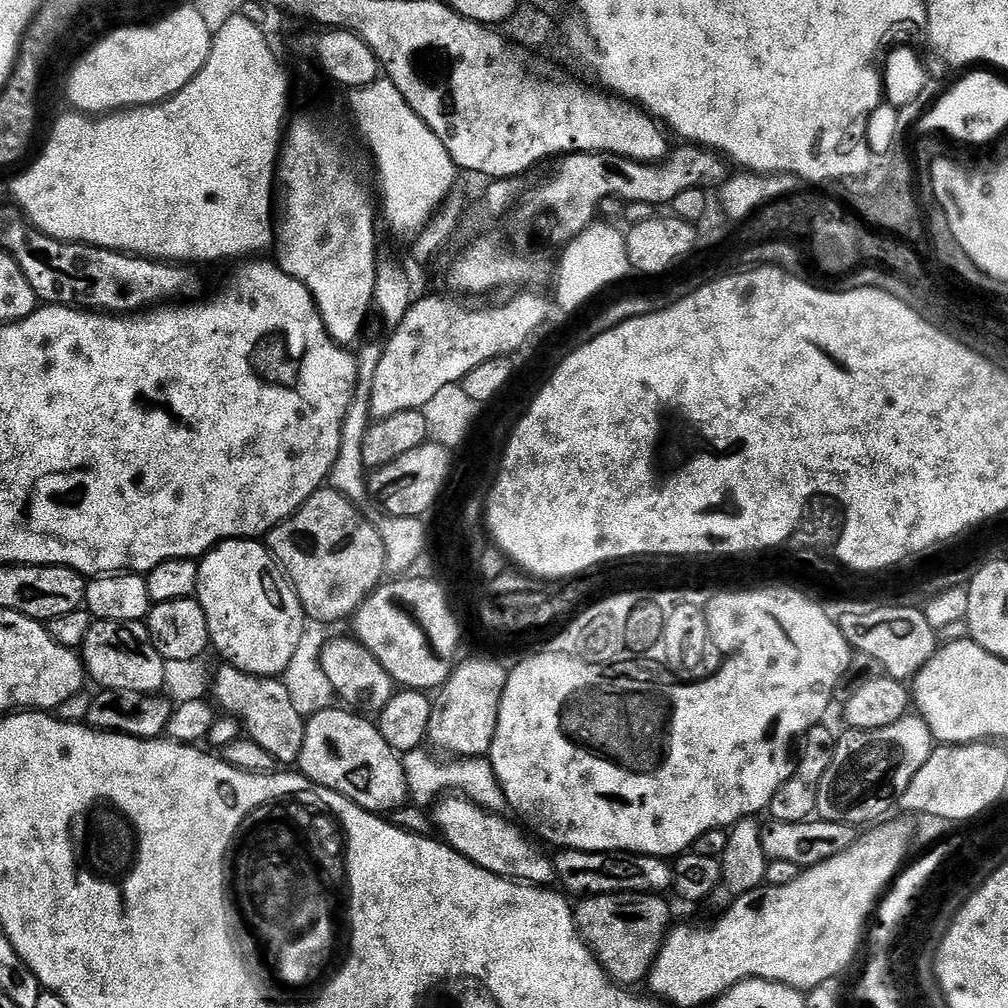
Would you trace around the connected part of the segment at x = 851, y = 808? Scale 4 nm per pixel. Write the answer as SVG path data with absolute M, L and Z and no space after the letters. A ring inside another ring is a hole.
M909 714L894 722L894 726L882 726L882 730L848 730L845 733L845 736L841 735L837 739L834 762L830 762L830 770L826 770L826 775L822 777L822 786L818 786L816 810L819 819L835 824L872 826L883 821L892 807L897 807L901 794L906 786L910 786L914 774L926 766L926 758L930 758L934 747L932 731L920 715Z

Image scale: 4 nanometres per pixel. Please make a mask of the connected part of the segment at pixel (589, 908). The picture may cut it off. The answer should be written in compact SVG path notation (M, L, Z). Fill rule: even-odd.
M611 892L585 896L575 905L576 929L617 984L636 986L632 984L643 985L647 981L673 923L672 912L664 899L663 895L650 892Z

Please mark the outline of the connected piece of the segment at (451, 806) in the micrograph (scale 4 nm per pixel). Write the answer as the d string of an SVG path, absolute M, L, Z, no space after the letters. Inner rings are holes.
M459 794L445 795L435 808L434 824L438 832L441 832L439 835L443 843L449 844L455 852L465 856L479 868L490 870L495 876L505 876L508 880L537 886L548 886L556 880L553 857L547 856L542 849L535 848L510 821L503 820L503 815L487 812L467 796Z

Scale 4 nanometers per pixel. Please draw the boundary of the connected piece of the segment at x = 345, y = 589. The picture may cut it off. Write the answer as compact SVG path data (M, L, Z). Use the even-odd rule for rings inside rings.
M329 486L315 492L295 514L276 525L266 537L266 547L283 568L304 607L305 615L323 620L328 626L332 626L335 620L344 620L347 616L349 619L380 587L386 576L384 546L378 530L347 497Z

